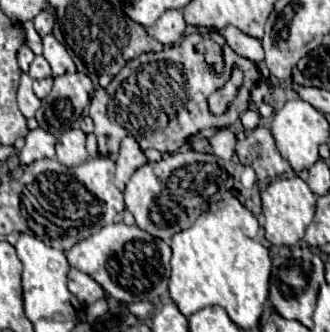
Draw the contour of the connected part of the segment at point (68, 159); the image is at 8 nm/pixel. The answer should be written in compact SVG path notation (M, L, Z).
M71 128L57 138L57 158L65 166L83 164L89 154L85 150L85 132L79 128Z

